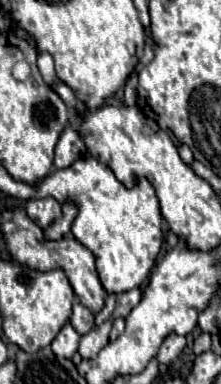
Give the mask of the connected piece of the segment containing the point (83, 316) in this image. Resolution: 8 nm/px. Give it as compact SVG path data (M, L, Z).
M76 301L74 307L72 307L70 323L72 323L72 327L74 327L80 335L84 335L84 333L88 333L88 331L94 327L94 313L92 313L88 307L84 307L82 303Z

